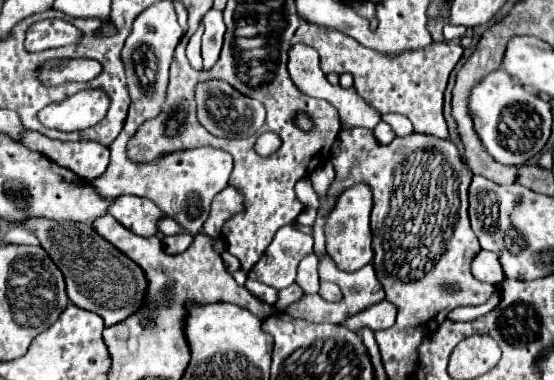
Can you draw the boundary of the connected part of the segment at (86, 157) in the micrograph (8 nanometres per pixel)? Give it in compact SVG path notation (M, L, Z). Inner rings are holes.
M25 131L23 145L29 147L31 151L43 153L45 157L53 159L53 163L57 165L71 169L73 173L77 173L77 177L85 181L93 181L109 165L109 149L93 141L63 143L63 141L53 141L41 133Z

